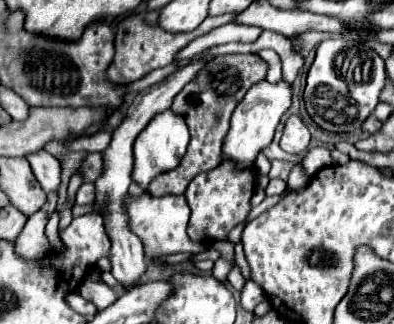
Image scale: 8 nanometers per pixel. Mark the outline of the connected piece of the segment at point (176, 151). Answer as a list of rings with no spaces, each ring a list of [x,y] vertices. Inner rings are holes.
[[[165,110],[161,114],[157,114],[149,124],[147,128],[137,136],[135,144],[133,144],[133,158],[135,158],[135,164],[133,164],[133,182],[143,188],[147,192],[149,184],[163,172],[169,172],[173,168],[179,166],[185,150],[187,150],[187,144],[189,144],[189,130],[187,126],[183,124],[183,118],[181,116],[175,116],[171,110]]]

